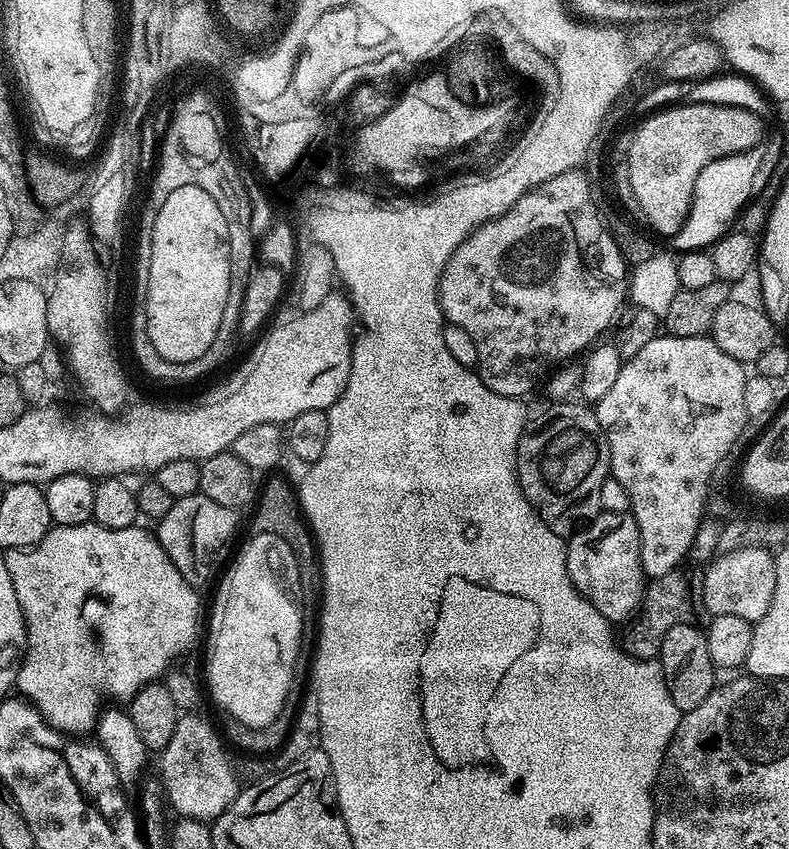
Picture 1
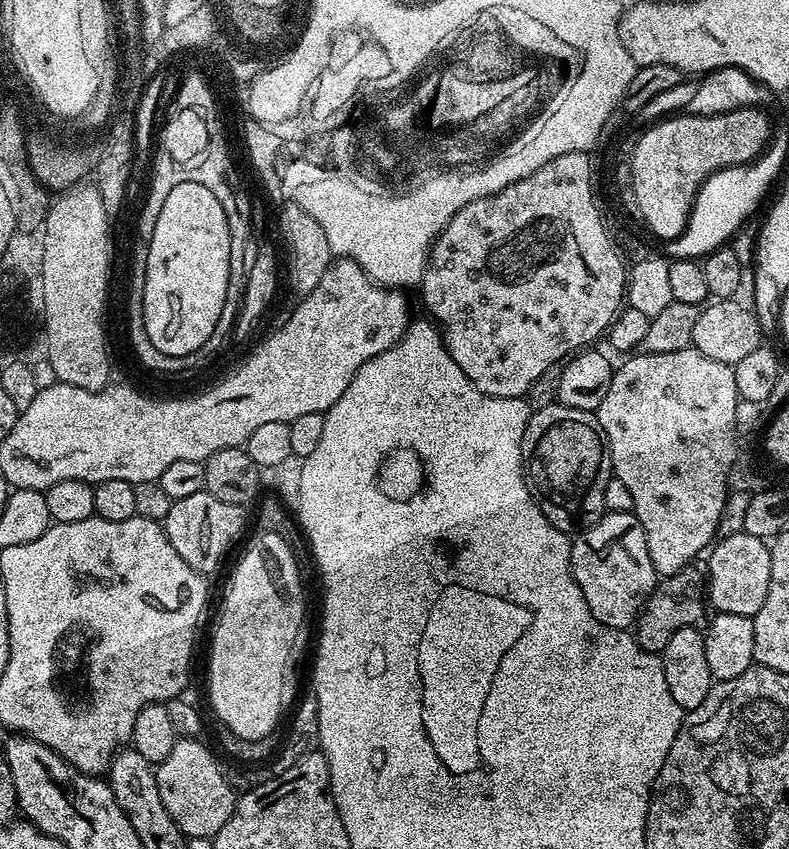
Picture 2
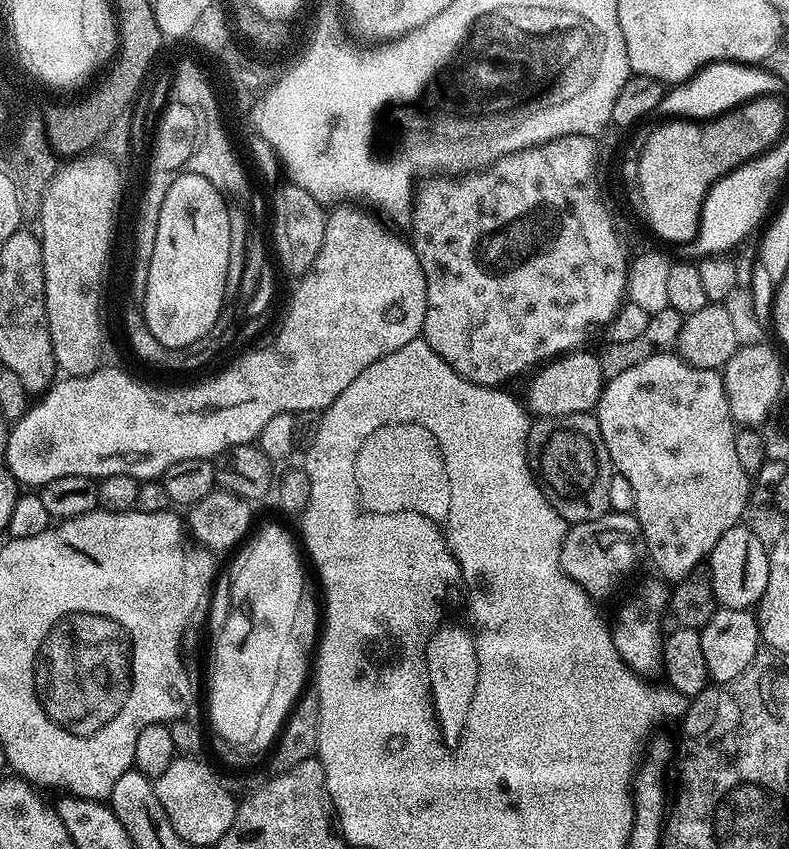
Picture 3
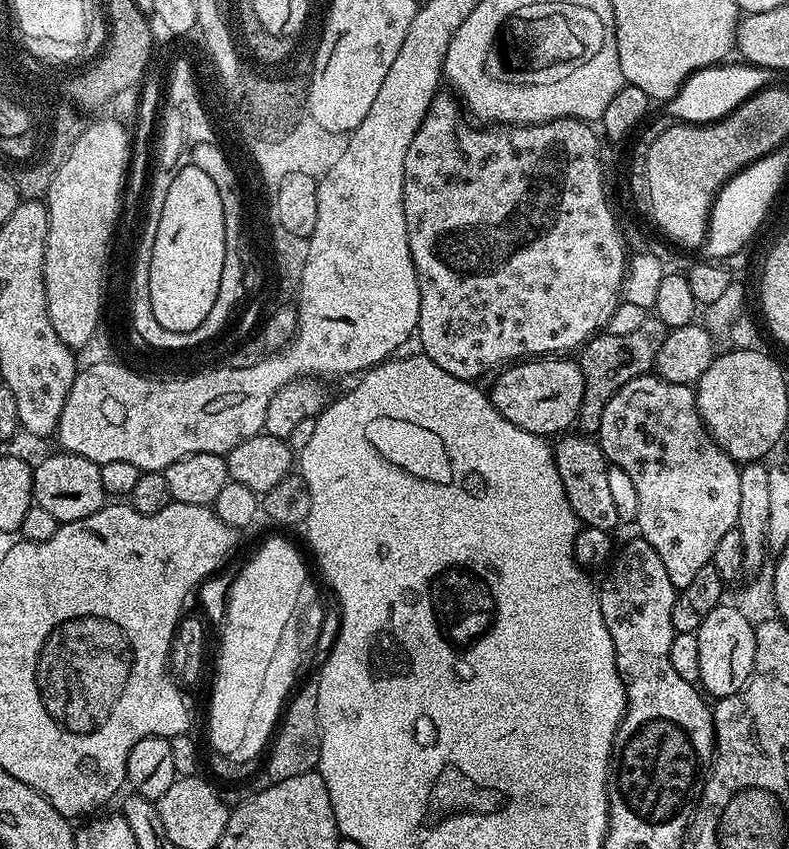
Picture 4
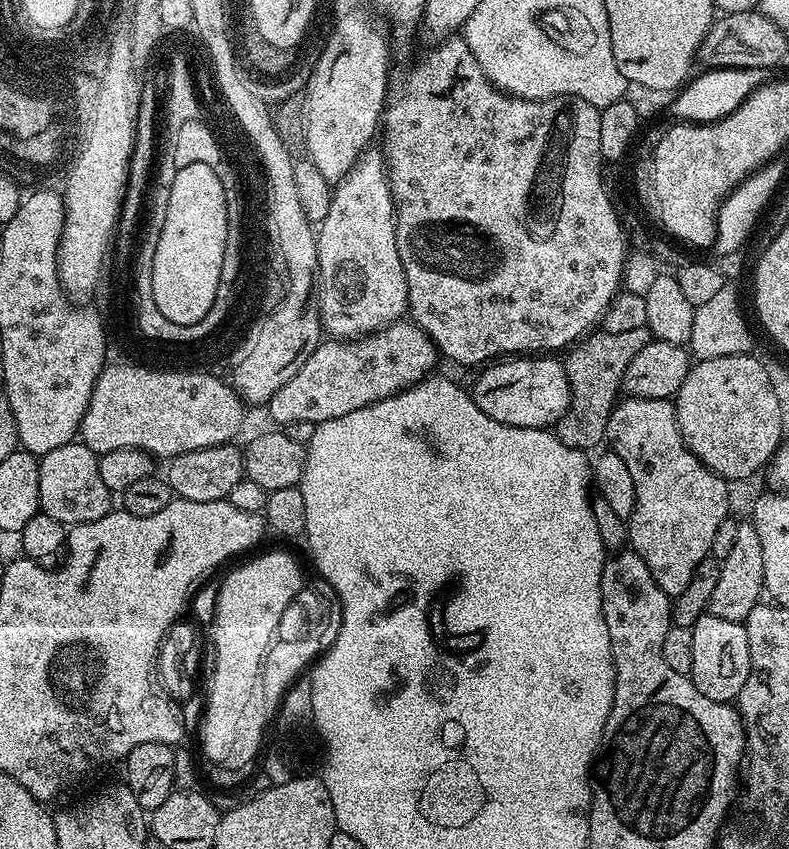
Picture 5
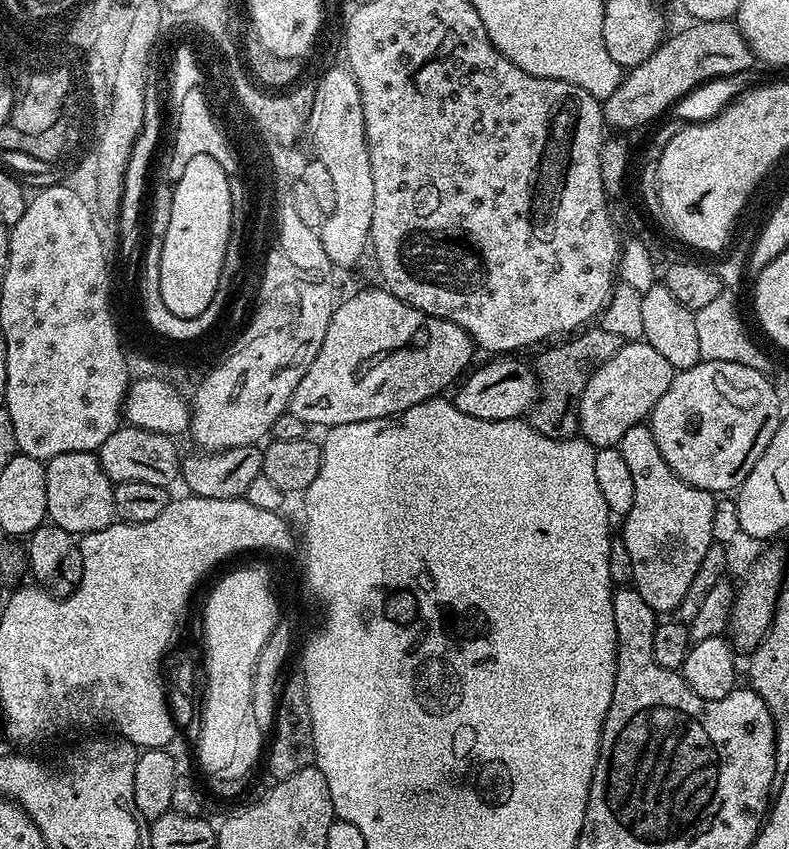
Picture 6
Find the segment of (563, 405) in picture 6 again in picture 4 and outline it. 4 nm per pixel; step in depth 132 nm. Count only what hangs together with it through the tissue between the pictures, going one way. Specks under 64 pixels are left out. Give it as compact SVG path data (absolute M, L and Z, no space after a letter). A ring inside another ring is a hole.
M648 318L641 328L634 330L634 334L619 336L604 330L591 337L579 349L578 363L584 375L582 406L578 417L578 428L581 433L599 433L602 410L606 410L606 402L610 402L610 398L614 398L616 391L626 386L628 380L649 375L653 371L656 355L658 350L662 350L662 342L666 342L669 331L660 320Z

